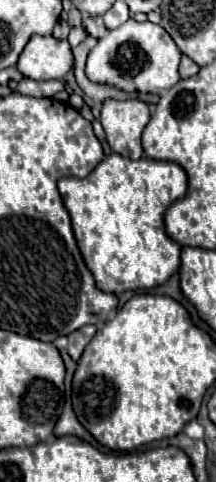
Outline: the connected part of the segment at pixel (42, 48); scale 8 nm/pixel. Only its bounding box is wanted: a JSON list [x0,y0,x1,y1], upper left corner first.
[16,36,74,80]

